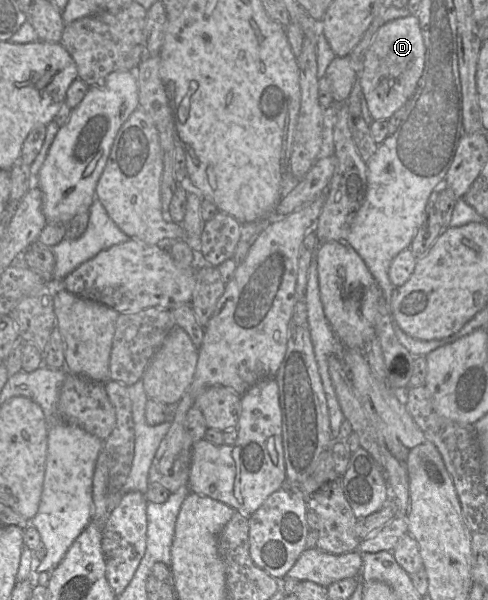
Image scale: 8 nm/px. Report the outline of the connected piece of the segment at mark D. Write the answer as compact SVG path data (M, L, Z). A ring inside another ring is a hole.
M417 16L393 19L378 28L364 56L361 76L362 93L373 120L388 120L412 97L423 74L425 53Z

